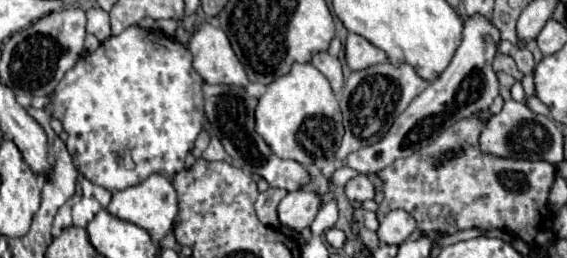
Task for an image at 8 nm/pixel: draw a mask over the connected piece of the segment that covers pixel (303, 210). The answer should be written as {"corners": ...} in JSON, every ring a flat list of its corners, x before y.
{"corners":[[298,189,282,199,282,203,278,205,278,217,282,227,292,231,302,231,304,227,312,225,320,207,322,207,322,197,318,193]]}

